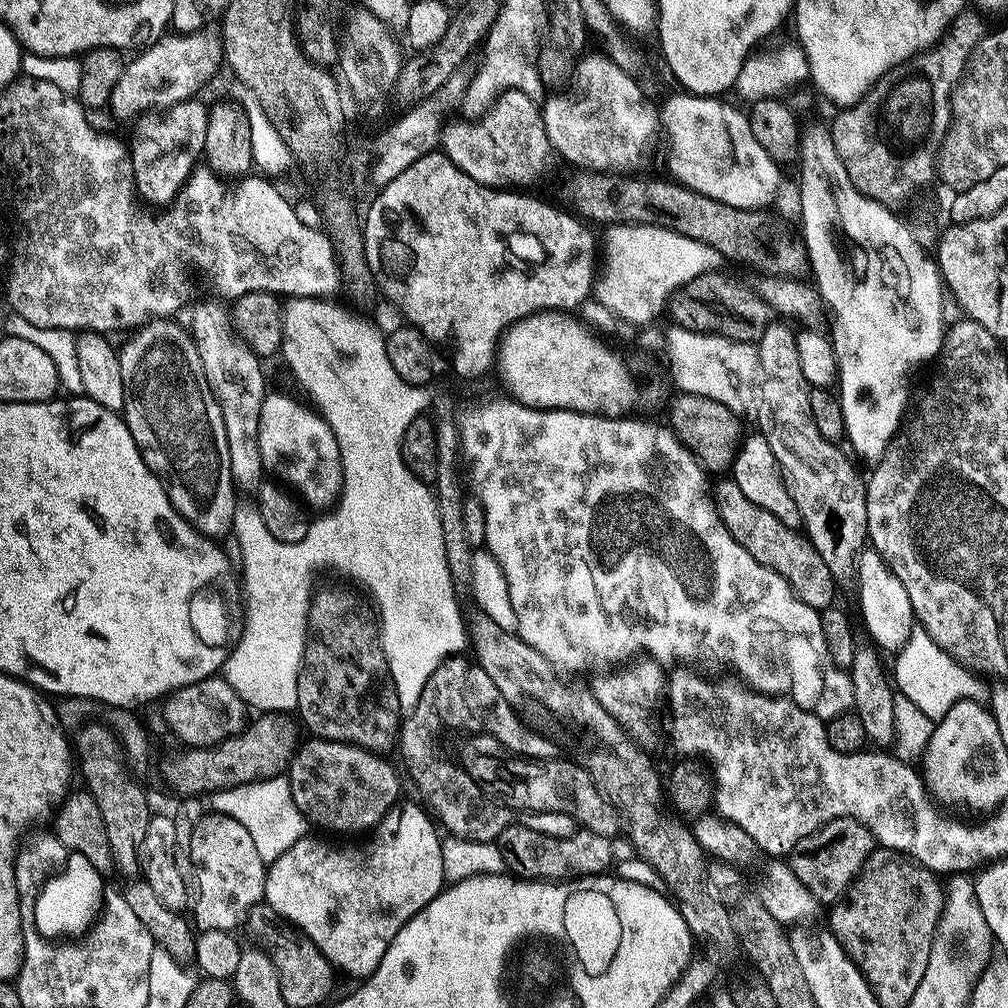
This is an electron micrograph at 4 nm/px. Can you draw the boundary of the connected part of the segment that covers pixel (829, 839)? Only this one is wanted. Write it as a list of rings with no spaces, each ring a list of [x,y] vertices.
[[[843,816],[823,824],[817,832],[802,838],[792,847],[792,872],[798,878],[798,882],[802,882],[802,886],[806,886],[810,894],[814,894],[817,902],[835,902],[847,892],[852,881],[856,879],[873,847],[872,831],[865,824],[851,820],[849,816]]]

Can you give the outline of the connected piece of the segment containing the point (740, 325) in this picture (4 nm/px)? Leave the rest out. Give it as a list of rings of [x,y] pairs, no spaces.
[[[715,270],[698,274],[668,297],[666,312],[667,315],[672,315],[671,323],[677,328],[685,328],[691,332],[725,336],[727,340],[759,341],[761,333],[770,323],[768,304],[749,285],[747,288],[746,285],[730,280],[720,272]]]

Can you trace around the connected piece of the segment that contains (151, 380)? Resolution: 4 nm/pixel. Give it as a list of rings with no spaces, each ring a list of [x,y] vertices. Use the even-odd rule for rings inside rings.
[[[161,318],[149,320],[133,336],[120,352],[120,369],[124,383],[124,421],[133,438],[138,442],[149,440],[160,444],[160,452],[150,456],[150,467],[167,489],[184,488],[184,496],[192,500],[192,508],[180,508],[182,518],[192,516],[196,520],[196,531],[201,536],[221,538],[232,531],[234,514],[238,503],[238,491],[232,482],[230,453],[227,446],[226,431],[222,422],[220,402],[216,400],[207,376],[204,373],[202,358],[196,352],[196,343],[189,331],[178,325],[173,319]],[[136,352],[144,352],[136,360]]]

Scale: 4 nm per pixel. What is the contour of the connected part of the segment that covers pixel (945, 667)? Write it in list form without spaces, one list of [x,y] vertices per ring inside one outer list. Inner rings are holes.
[[[922,628],[913,629],[907,645],[900,649],[895,660],[892,676],[897,691],[914,702],[929,721],[940,720],[960,700],[983,699],[983,684],[965,665],[953,659],[951,653],[941,650]]]

